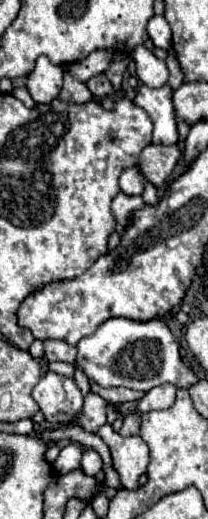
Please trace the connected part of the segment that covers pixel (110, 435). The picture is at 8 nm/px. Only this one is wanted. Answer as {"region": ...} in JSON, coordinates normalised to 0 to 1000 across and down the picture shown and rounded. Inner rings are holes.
{"region":[[[495,819],[457,830],[524,861],[543,881],[543,900],[582,919],[582,934],[601,942],[659,942],[659,923],[702,911],[721,890],[716,863],[668,838],[582,842],[534,827],[534,819]]]}

